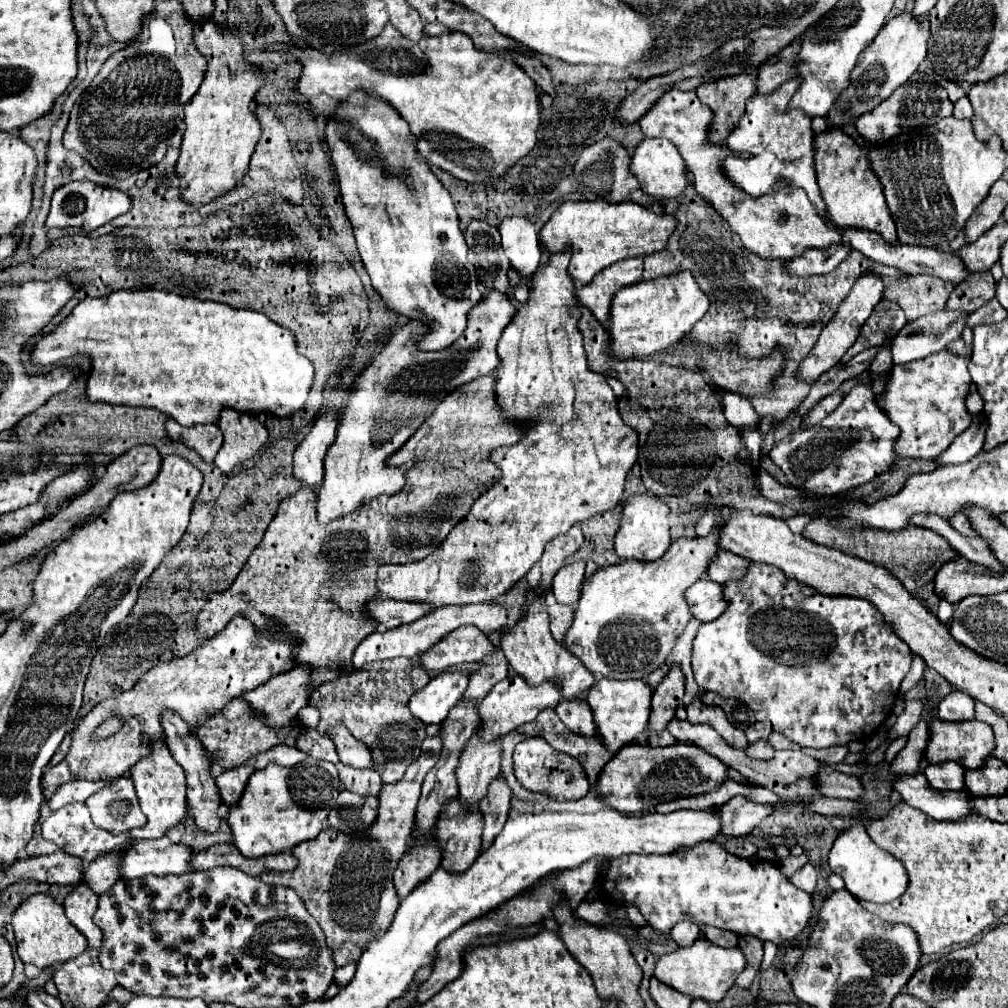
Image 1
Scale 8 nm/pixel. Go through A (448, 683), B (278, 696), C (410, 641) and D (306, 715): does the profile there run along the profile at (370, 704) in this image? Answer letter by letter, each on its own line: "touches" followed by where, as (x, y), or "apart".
A: touches (409, 698)
B: touches (310, 695)
C: touches (383, 660)
D: touches (319, 713)

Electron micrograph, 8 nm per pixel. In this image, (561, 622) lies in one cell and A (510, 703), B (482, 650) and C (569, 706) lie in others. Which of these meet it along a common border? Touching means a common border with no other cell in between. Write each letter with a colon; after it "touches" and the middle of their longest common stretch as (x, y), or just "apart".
A: apart
B: apart
C: apart

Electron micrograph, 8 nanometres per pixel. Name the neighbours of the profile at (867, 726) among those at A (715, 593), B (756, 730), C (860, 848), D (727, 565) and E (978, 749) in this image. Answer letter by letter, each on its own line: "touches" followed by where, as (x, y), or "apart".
A: touches (725, 608)
B: touches (768, 722)
C: apart
D: touches (740, 577)
E: apart

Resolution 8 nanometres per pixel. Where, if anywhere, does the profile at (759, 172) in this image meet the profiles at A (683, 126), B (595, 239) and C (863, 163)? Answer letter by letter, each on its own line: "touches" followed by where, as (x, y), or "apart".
A: touches (768, 191)
B: apart
C: touches (816, 179)

